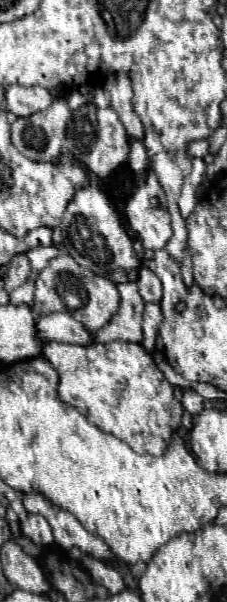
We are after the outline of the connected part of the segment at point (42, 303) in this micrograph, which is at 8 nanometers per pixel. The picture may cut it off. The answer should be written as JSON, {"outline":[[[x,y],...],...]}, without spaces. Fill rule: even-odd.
{"outline":[[[58,256],[58,258],[50,260],[48,266],[36,278],[32,310],[36,310],[38,314],[50,314],[50,312],[68,310],[66,304],[82,304],[80,312],[86,318],[88,326],[92,330],[98,330],[98,328],[106,326],[112,320],[112,316],[118,312],[118,302],[120,302],[118,290],[108,278],[82,268],[70,256]]]}

